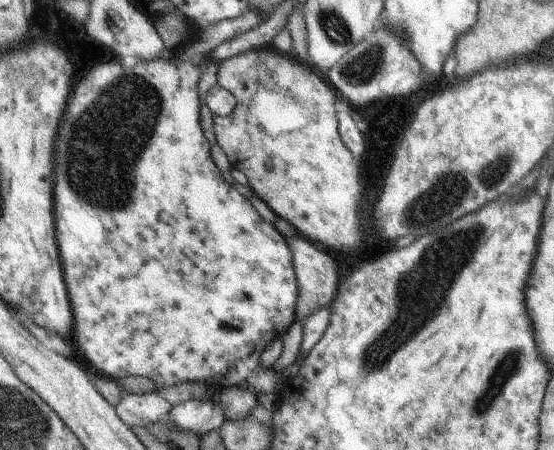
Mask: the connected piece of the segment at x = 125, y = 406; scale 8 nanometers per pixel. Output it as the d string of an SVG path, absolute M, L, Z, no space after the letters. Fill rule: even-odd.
M156 390L140 395L123 393L122 400L116 406L124 424L142 426L146 428L162 418L166 418L172 407L168 402L158 396Z

